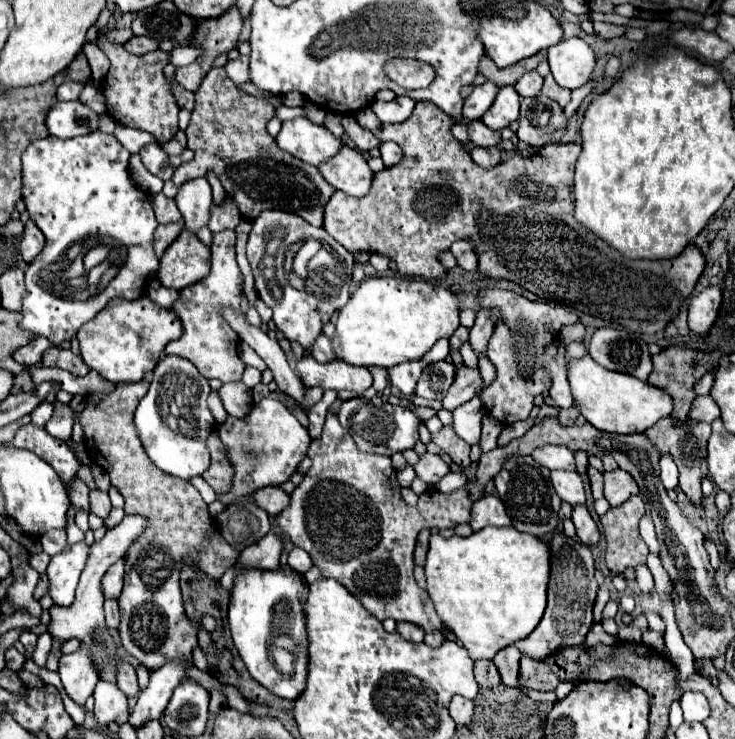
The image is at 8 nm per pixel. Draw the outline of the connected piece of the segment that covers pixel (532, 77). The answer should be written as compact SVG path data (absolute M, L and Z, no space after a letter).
M533 70L533 72L527 72L525 76L521 76L521 80L517 80L515 90L519 96L529 98L529 96L537 96L541 92L541 86L543 86L543 78Z

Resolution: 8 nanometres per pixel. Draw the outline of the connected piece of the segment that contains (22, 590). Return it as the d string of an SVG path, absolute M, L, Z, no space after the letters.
M21 552L11 556L11 576L13 576L13 582L7 588L9 602L3 602L3 614L9 616L13 614L13 606L23 606L31 616L39 618L43 610L39 602L33 598L33 590L39 580L39 574L31 568L29 554Z

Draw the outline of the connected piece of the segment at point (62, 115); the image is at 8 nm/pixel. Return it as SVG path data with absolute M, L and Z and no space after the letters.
M79 100L57 102L47 114L47 128L57 138L83 136L97 128L97 114Z

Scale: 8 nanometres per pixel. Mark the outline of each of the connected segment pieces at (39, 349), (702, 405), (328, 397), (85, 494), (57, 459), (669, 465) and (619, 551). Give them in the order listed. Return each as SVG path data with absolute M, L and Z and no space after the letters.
M37 336L33 342L29 342L27 346L17 348L17 352L13 352L13 360L19 364L39 364L41 362L41 354L49 348L49 340L45 340L43 336Z
M707 394L707 396L697 396L693 400L693 408L689 410L689 416L685 420L685 424L699 424L699 422L707 422L711 424L715 418L719 418L719 408L715 404L715 400Z
M327 390L325 394L323 394L323 398L315 404L315 406L311 406L309 410L307 410L307 416L309 416L309 434L311 434L311 438L319 438L319 434L321 434L321 428L323 428L323 422L325 422L325 416L327 416L327 410L333 406L333 402L337 400L337 392L335 390Z
M75 478L69 488L69 500L71 500L71 506L75 508L75 512L79 512L79 510L89 512L89 488L79 478Z
M25 424L15 432L15 438L5 444L37 454L57 472L61 482L65 482L65 488L69 488L69 480L73 480L73 476L77 474L79 462L75 460L69 446L63 440L53 438L45 428L39 428L35 424Z
M669 454L661 456L661 482L667 490L677 486L677 466Z
M633 496L599 518L607 540L607 568L613 574L623 574L627 566L645 564L647 544L639 538L637 526L643 508L641 496Z

